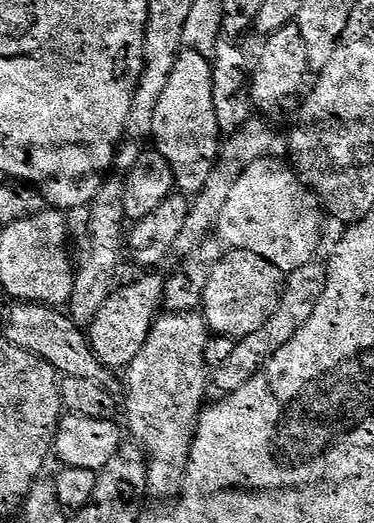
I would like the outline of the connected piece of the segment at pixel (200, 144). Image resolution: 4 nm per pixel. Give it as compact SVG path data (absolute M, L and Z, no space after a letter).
M186 47L178 52L166 85L159 94L153 119L152 143L173 171L176 187L182 193L197 194L204 189L219 156L223 131L216 122L212 102L212 66L210 59Z

